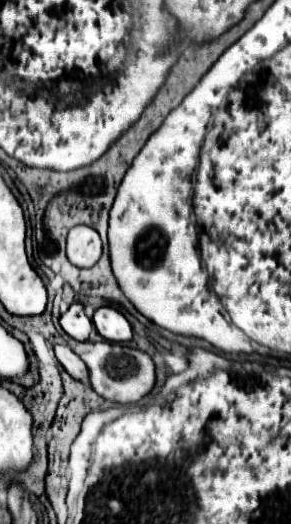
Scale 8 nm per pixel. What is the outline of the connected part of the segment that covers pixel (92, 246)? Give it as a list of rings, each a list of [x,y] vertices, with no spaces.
[[[78,225],[78,227],[70,229],[66,255],[68,255],[70,263],[76,267],[84,267],[84,269],[94,267],[102,257],[100,235],[88,225]]]

